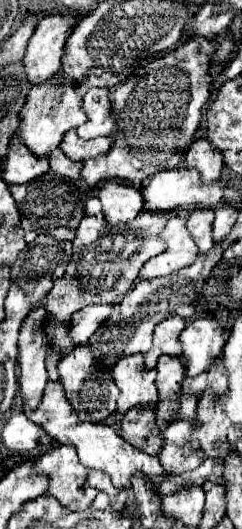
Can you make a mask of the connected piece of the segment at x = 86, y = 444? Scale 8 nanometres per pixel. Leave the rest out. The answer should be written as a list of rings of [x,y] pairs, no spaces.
[[[53,351],[53,353],[47,355],[47,375],[49,375],[47,391],[43,391],[43,399],[41,399],[39,407],[35,407],[35,409],[25,407],[25,415],[31,417],[35,423],[39,423],[55,441],[59,441],[63,445],[73,445],[77,449],[77,453],[79,453],[79,461],[85,467],[101,469],[101,471],[109,473],[113,485],[119,487],[119,489],[127,489],[131,475],[135,471],[141,471],[141,473],[149,475],[151,481],[155,481],[159,485],[159,489],[157,489],[159,495],[171,495],[171,493],[175,493],[179,489],[179,485],[193,485],[193,483],[203,485],[205,481],[223,483],[223,467],[225,467],[225,461],[223,459],[217,459],[217,461],[205,459],[205,463],[201,463],[199,469],[185,471],[181,475],[167,475],[167,471],[163,471],[163,467],[161,467],[161,463],[159,463],[157,457],[151,457],[151,455],[141,453],[139,449],[131,447],[109,425],[103,425],[103,423],[83,423],[83,421],[79,421],[79,417],[75,415],[75,411],[73,411],[71,403],[67,401],[65,391],[63,391],[63,387],[59,383],[59,371],[57,371],[57,363],[59,361],[61,361],[61,353],[59,351]]]

